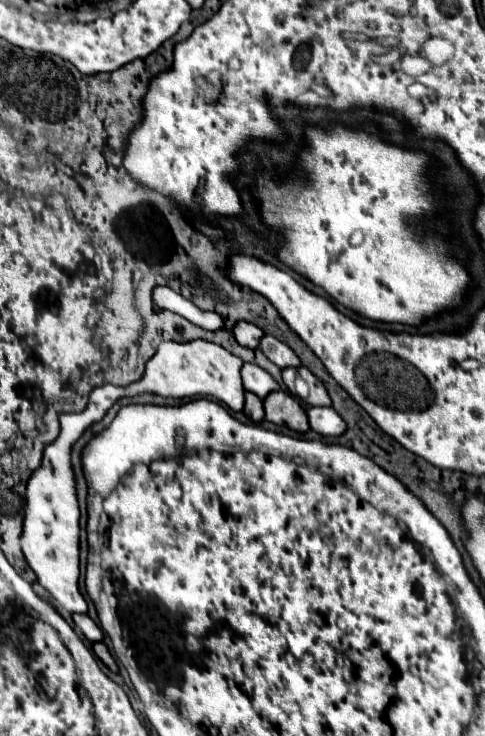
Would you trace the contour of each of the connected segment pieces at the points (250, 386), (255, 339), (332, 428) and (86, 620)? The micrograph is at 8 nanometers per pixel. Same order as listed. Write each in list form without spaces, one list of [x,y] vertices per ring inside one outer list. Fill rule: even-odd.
[[[252,363],[242,365],[242,381],[244,381],[244,389],[256,393],[260,399],[264,399],[268,393],[280,389],[280,385],[262,367],[252,365]]]
[[[248,321],[236,323],[234,329],[232,329],[232,333],[234,333],[236,341],[238,341],[240,345],[248,347],[248,349],[256,349],[256,347],[260,345],[260,339],[264,337],[264,331],[262,331],[258,325],[248,323]]]
[[[308,407],[310,427],[322,437],[340,437],[346,431],[344,419],[332,407]]]
[[[74,615],[74,623],[82,629],[82,633],[84,633],[84,637],[88,639],[88,641],[102,641],[102,629],[88,617],[88,615]]]

